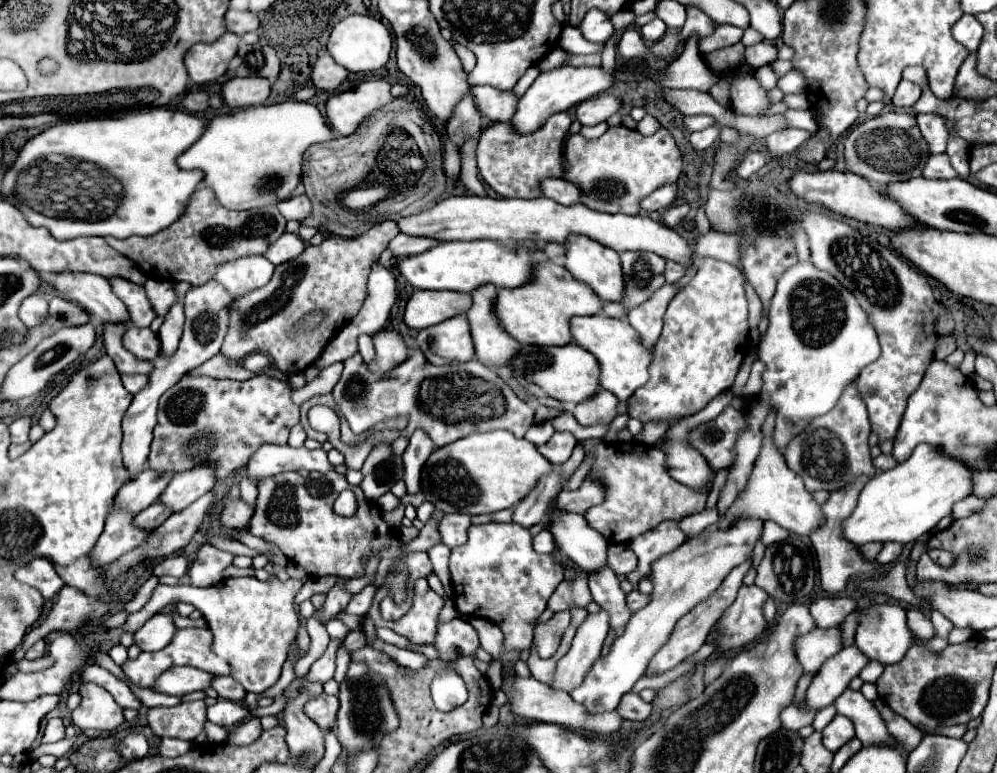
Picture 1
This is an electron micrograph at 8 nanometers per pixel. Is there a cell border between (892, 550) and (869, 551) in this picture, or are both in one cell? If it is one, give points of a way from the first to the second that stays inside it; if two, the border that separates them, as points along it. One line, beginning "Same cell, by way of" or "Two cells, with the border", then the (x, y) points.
Two cells, with the border (876, 562), (877, 555), (879, 555), (879, 553), (881, 552), (881, 549), (883, 548), (884, 544)

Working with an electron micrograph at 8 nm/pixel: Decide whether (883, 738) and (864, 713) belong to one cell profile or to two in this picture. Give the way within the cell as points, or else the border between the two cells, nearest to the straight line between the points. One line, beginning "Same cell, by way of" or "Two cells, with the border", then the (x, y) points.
Same cell, by way of (876, 726)

